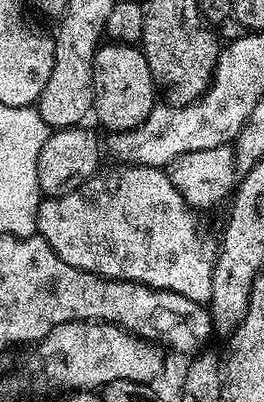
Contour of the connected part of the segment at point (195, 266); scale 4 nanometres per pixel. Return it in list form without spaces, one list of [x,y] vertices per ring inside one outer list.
[[[122,164],[112,168],[116,169],[97,172],[70,195],[44,197],[36,233],[70,267],[208,303],[218,245],[204,241],[197,210],[186,203],[163,168]]]

